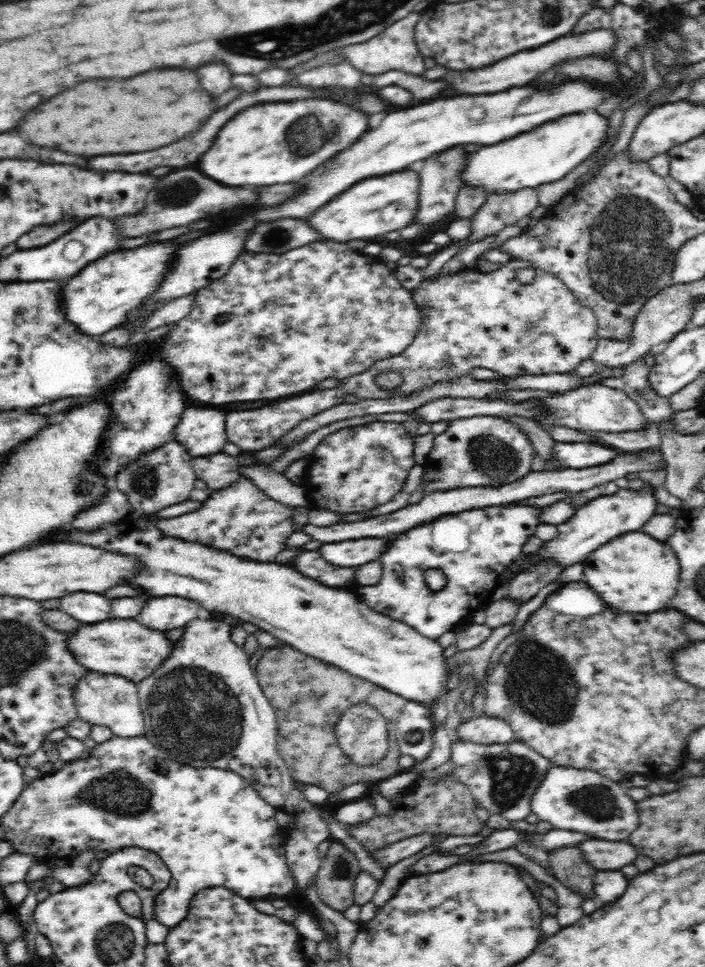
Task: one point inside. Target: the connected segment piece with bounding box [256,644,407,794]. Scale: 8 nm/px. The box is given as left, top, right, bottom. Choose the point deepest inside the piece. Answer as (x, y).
(309, 696)

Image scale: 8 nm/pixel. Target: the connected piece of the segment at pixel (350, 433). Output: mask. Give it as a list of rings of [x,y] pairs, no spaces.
[[[400,422],[342,428],[324,437],[308,458],[306,482],[302,486],[315,508],[341,515],[366,512],[390,502],[402,490],[414,466],[413,456],[414,438]]]

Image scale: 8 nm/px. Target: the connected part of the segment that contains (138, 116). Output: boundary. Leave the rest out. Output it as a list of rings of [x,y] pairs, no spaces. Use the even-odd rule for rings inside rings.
[[[164,68],[164,72],[150,70],[134,78],[82,82],[76,88],[66,90],[64,94],[58,94],[56,98],[50,98],[50,102],[44,102],[36,110],[28,112],[24,120],[18,124],[18,130],[22,130],[32,144],[46,146],[46,148],[58,148],[62,152],[76,154],[76,156],[132,154],[132,152],[142,152],[142,150],[154,150],[154,148],[180,140],[182,136],[198,130],[214,112],[216,112],[214,98],[206,94],[206,90],[202,90],[194,70]],[[124,112],[128,112],[128,120],[120,120]]]

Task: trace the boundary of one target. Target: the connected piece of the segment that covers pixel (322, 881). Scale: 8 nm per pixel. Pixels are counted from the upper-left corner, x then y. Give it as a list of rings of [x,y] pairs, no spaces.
[[[336,840],[322,857],[322,866],[314,882],[319,897],[334,910],[342,913],[351,910],[355,906],[355,878],[362,871],[358,858]]]

